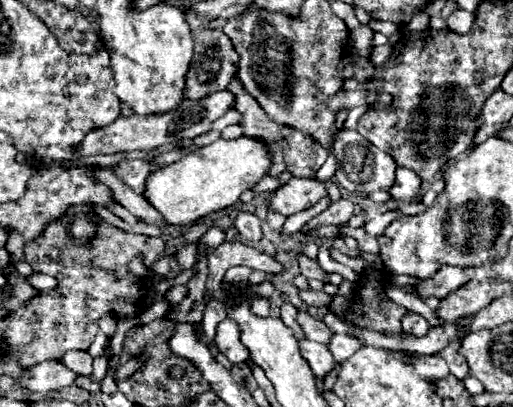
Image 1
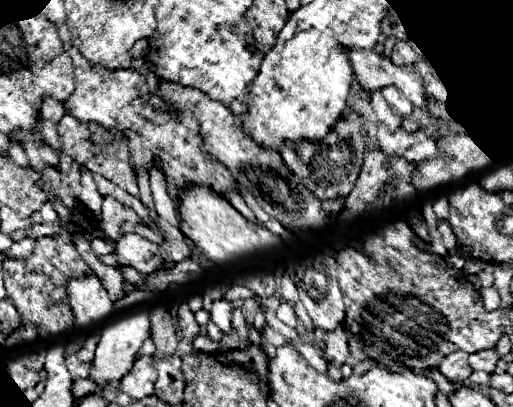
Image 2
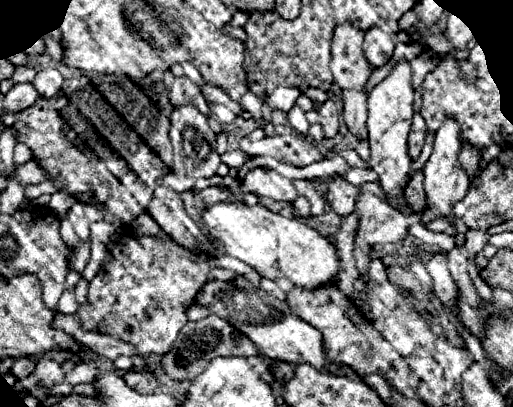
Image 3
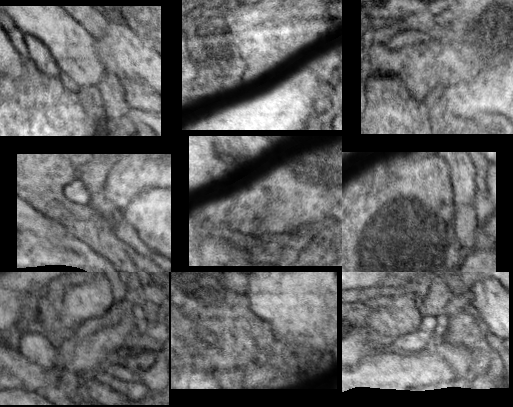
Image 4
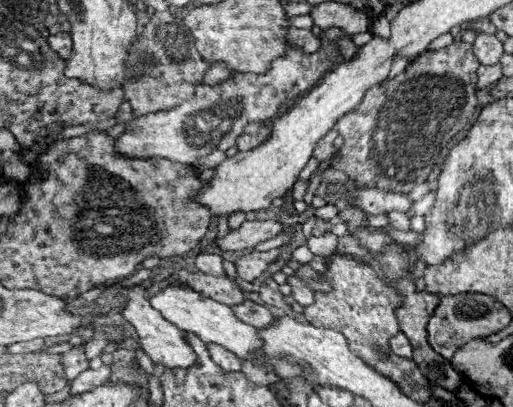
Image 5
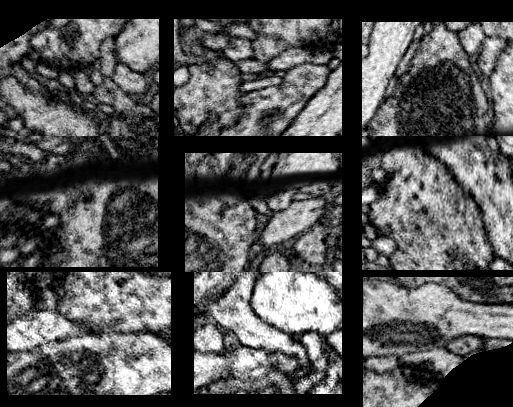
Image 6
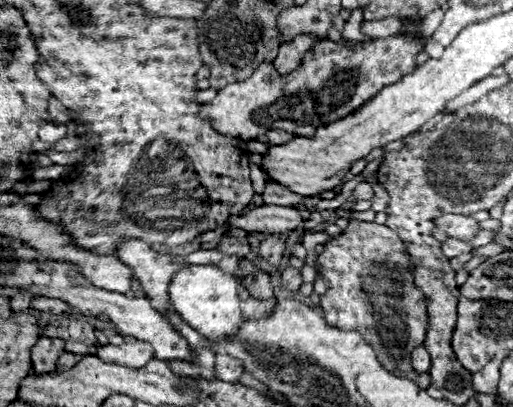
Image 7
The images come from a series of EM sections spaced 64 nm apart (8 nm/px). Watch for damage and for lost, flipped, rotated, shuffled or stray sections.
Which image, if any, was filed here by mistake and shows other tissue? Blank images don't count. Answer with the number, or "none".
none

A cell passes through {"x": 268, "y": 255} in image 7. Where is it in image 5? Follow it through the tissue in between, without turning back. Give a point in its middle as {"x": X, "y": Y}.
{"x": 248, "y": 267}

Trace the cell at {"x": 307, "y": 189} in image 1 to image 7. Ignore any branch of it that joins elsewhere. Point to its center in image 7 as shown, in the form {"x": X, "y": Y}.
{"x": 277, "y": 220}

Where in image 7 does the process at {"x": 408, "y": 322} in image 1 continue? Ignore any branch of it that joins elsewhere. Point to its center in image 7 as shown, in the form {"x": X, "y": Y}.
{"x": 421, "y": 359}

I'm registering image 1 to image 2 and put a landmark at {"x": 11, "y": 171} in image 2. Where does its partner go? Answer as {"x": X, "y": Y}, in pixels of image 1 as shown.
{"x": 44, "y": 321}

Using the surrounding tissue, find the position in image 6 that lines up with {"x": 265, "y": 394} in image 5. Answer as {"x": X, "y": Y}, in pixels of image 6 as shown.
{"x": 396, "y": 378}

